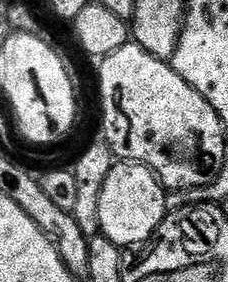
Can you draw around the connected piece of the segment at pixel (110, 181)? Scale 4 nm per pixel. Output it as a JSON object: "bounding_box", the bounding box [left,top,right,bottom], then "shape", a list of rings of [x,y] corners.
{"bounding_box":[99,161,167,247],"shape":[[[118,161],[111,168],[99,196],[100,233],[112,240],[119,247],[140,247],[149,241],[165,218],[167,191],[153,171],[141,166],[138,162]]]}

